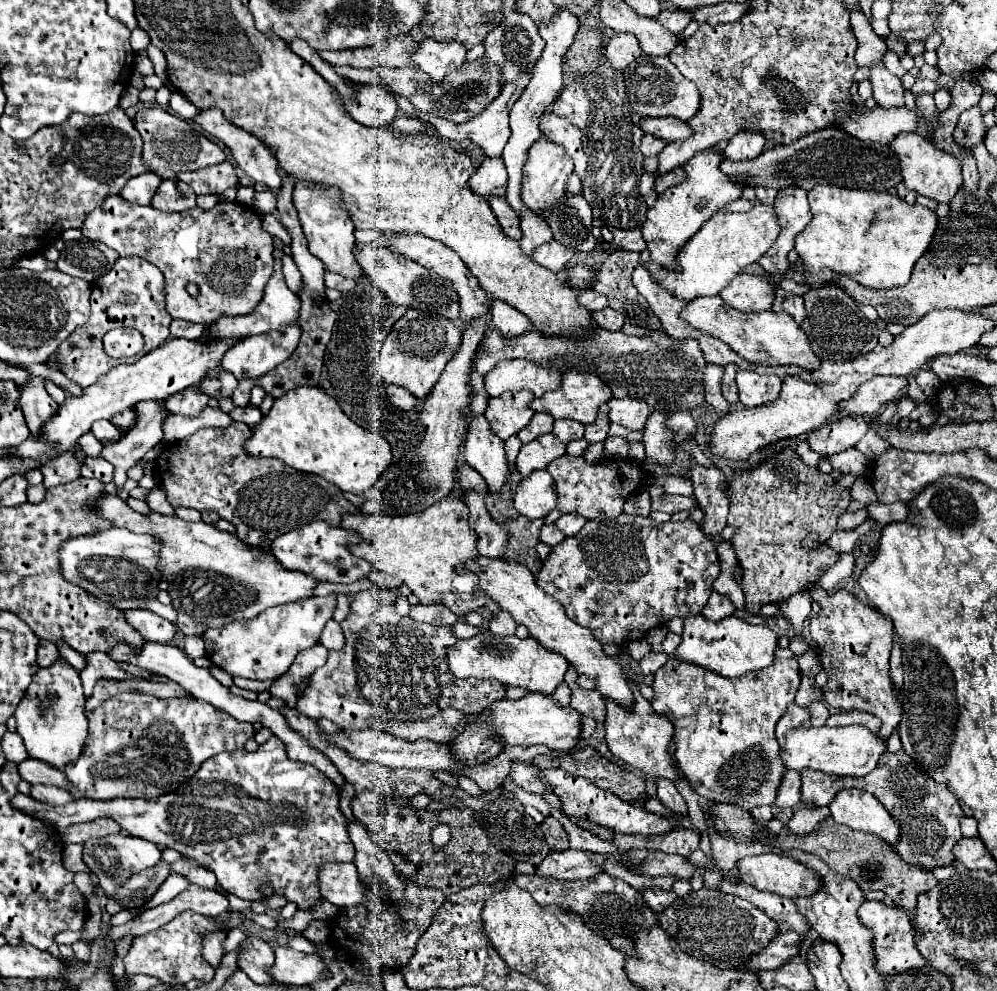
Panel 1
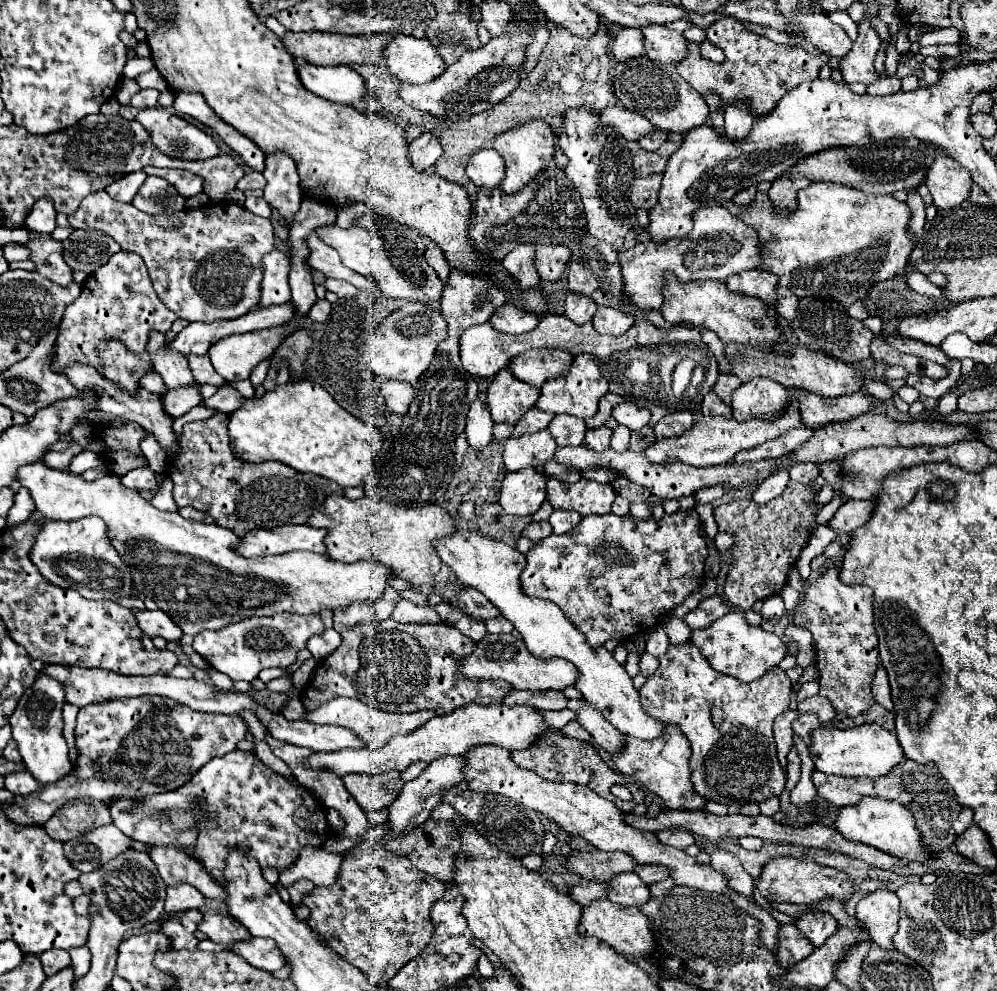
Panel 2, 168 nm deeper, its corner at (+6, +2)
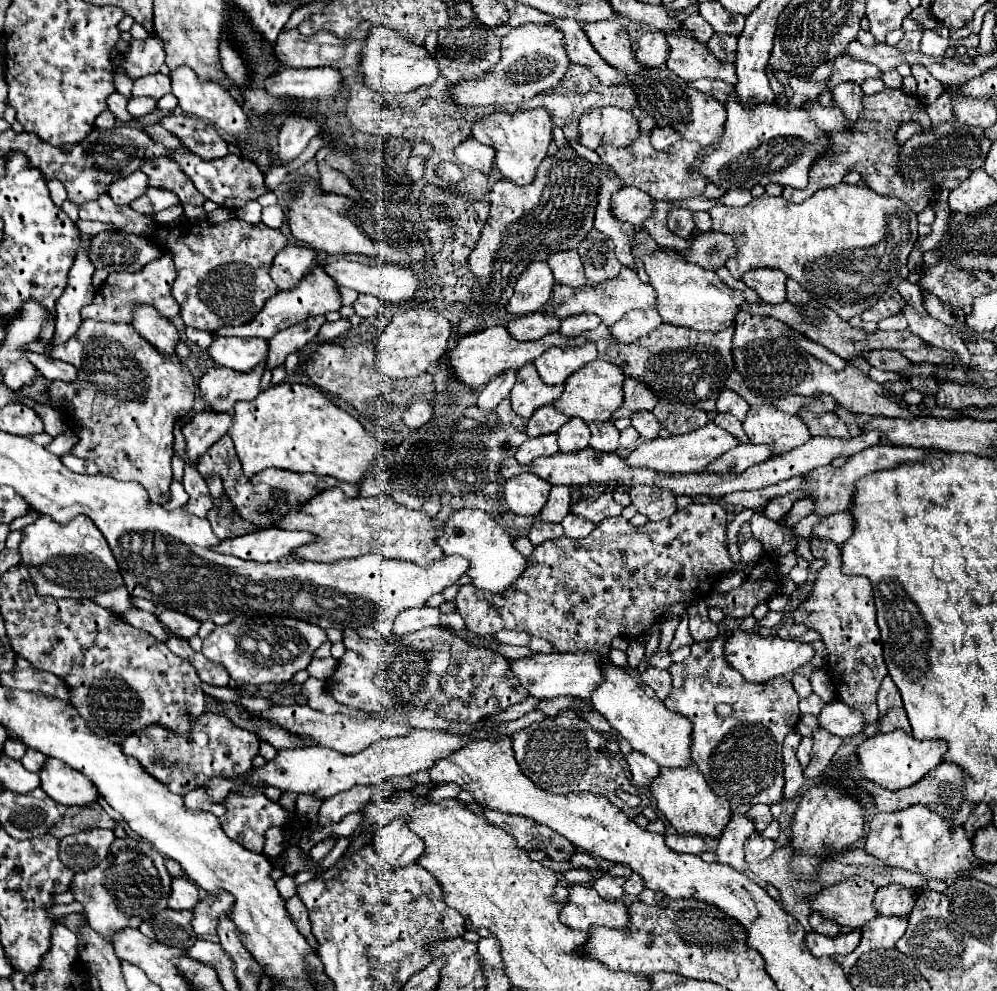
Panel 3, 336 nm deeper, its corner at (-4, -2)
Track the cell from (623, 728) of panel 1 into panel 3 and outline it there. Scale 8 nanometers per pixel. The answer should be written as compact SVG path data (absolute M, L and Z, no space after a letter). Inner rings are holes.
M696 764L684 768L662 768L650 784L652 796L658 802L658 810L678 832L692 832L700 836L722 836L722 830L730 822L730 802L714 796Z

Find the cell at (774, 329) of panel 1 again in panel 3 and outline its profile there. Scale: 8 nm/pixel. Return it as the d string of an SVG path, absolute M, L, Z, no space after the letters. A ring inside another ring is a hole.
M656 250L654 254L642 258L642 262L650 276L650 284L656 290L658 314L666 324L684 326L700 332L722 332L734 326L736 314L746 302L742 290L724 284L716 272L708 272L700 266L684 262L678 252L666 254L664 250Z

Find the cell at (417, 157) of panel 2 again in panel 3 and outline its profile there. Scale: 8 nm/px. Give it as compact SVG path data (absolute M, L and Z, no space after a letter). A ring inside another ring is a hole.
M412 156L408 160L408 166L406 166L406 176L412 182L418 182L424 176L424 164L426 164L426 158L424 156Z

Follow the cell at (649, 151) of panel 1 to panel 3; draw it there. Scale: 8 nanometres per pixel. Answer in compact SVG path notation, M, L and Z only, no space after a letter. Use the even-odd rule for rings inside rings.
M654 126L652 132L650 132L650 138L652 138L652 144L654 144L656 150L666 150L680 136L678 136L678 132L674 132L674 128L658 128L658 126Z

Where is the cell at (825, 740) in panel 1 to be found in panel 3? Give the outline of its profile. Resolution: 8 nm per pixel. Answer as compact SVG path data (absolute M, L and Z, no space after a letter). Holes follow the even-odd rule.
M894 730L888 734L878 734L874 738L866 738L854 750L856 754L856 768L860 770L862 778L874 782L886 790L900 790L910 784L916 784L928 770L942 762L942 754L946 752L946 742L918 742L912 736L904 734L902 730Z

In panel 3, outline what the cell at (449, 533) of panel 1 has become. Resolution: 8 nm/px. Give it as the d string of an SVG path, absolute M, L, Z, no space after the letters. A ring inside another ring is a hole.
M330 488L312 498L298 512L286 514L278 526L286 530L308 530L316 534L318 540L314 544L302 546L296 552L296 556L314 562L338 562L374 552L384 558L430 566L444 556L442 548L436 544L436 538L444 534L444 528L436 522L436 518L428 516L426 512L416 512L396 504L388 494L376 498L348 498L340 488Z

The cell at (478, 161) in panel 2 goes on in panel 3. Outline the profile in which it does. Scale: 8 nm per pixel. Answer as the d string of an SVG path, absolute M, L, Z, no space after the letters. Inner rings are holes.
M468 140L468 142L464 142L464 144L460 144L458 148L456 148L456 158L462 162L462 164L466 164L466 166L470 166L470 168L474 168L474 170L480 170L482 174L492 174L494 176L494 158L496 158L496 152L494 152L494 148L490 148L490 146L484 146L484 144L480 144L478 140Z

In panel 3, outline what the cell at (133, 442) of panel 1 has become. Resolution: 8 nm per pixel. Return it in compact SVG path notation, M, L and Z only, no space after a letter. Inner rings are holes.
M264 364L254 368L250 374L230 372L228 368L210 368L198 382L202 402L214 412L232 412L240 400L254 400L260 392L258 384L264 372Z

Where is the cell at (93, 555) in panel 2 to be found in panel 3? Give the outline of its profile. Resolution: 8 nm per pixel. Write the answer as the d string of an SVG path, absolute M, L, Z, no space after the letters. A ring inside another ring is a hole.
M40 516L34 524L24 528L20 556L30 570L30 576L40 596L96 598L98 594L124 586L106 538L98 530L98 526L86 516L78 516L66 526L56 524L48 516Z

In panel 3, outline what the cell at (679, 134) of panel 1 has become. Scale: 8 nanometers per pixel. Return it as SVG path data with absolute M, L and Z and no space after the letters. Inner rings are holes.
M600 108L588 112L580 118L580 138L578 142L590 150L602 144L612 144L618 148L630 146L640 136L640 124L630 110L622 108Z

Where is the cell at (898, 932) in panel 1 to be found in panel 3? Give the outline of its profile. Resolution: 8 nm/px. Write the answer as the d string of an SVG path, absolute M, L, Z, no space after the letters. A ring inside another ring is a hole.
M900 884L880 888L874 898L874 908L882 916L908 918L912 912L912 906L914 906L912 892Z

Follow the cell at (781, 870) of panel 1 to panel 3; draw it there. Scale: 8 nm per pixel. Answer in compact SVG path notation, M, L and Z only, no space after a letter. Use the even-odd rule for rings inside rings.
M852 876L844 882L838 882L838 884L830 884L826 888L822 888L820 892L812 894L810 896L810 908L814 912L818 912L820 916L828 918L828 920L834 920L838 922L840 926L852 926L852 928L862 928L862 924L870 922L872 918L876 918L878 914L874 912L874 894L876 894L876 886L872 882L868 882L866 878L862 876Z

